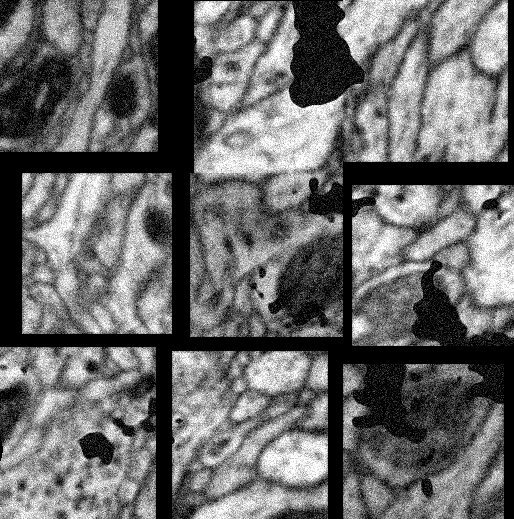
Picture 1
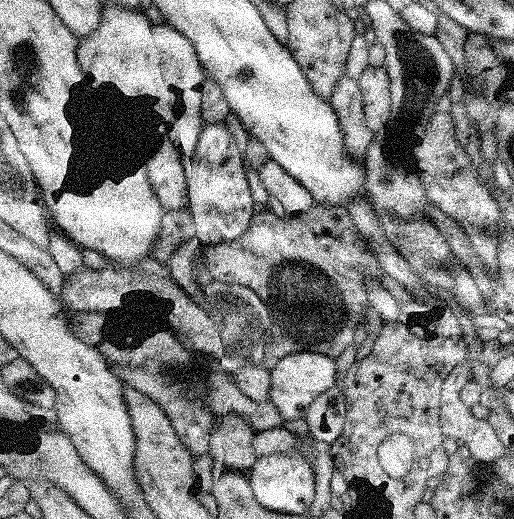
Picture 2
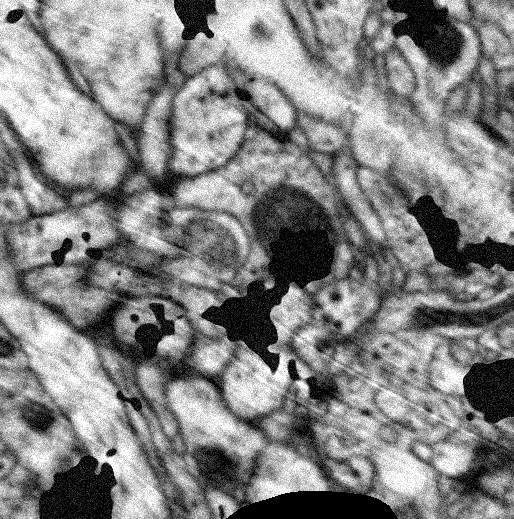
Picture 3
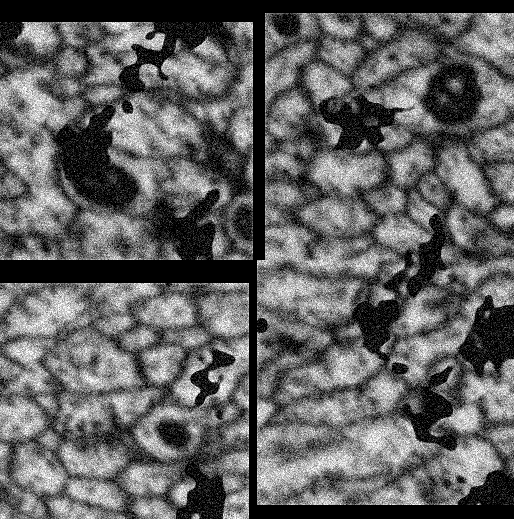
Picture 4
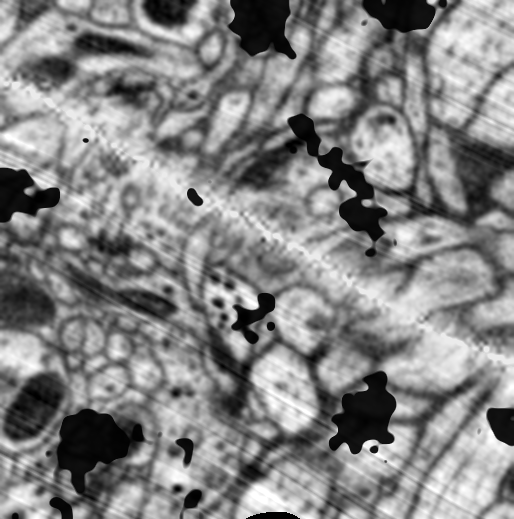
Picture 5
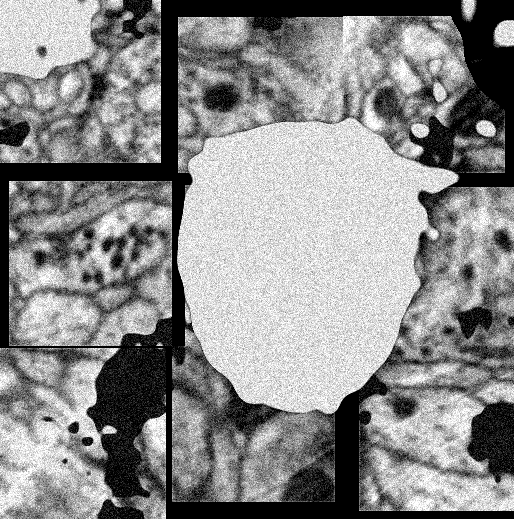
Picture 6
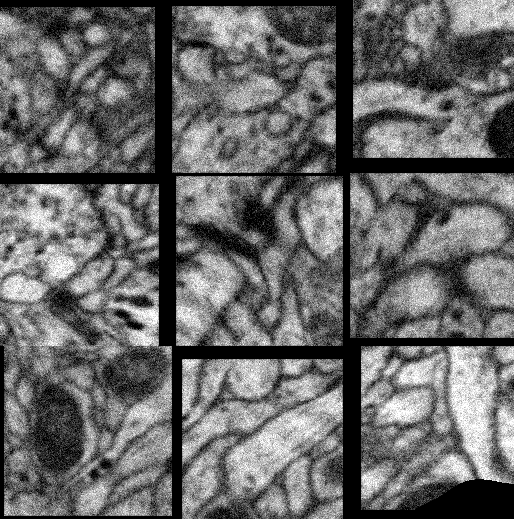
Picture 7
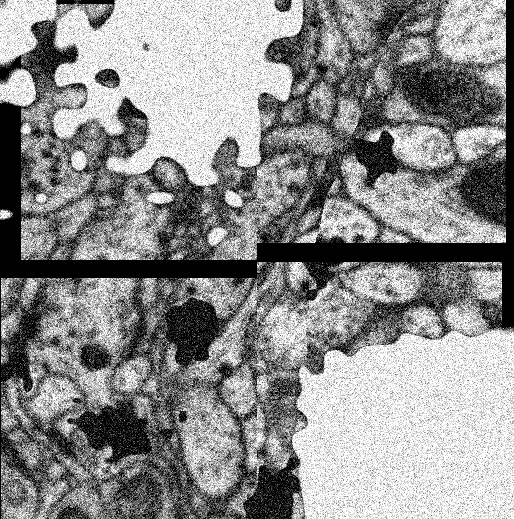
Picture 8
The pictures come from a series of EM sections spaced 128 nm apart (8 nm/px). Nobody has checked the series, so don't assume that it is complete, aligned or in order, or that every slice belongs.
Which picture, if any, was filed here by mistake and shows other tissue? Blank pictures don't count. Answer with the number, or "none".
4

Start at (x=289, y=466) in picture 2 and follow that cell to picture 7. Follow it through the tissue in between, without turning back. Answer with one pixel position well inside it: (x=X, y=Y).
(x=254, y=371)

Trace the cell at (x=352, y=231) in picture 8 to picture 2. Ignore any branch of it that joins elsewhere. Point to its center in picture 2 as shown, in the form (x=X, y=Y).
(x=216, y=196)

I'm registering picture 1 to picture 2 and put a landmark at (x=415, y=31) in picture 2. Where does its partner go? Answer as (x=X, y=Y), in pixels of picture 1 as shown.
(x=200, y=24)

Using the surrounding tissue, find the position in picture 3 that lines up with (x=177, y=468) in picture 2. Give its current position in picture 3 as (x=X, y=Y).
(x=158, y=432)

